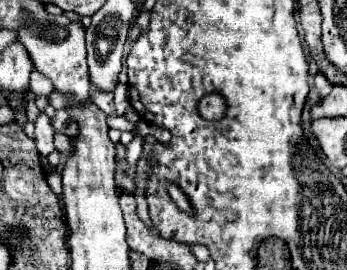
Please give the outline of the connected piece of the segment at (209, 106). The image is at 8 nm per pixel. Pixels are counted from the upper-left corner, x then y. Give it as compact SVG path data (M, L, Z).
M212 93L200 101L200 115L204 119L220 119L226 113L226 101L222 95Z

